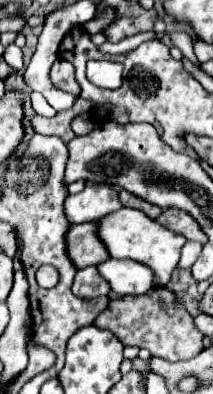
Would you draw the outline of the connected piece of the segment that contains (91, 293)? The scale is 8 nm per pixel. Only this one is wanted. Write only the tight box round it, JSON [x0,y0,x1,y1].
[71,266,109,298]

